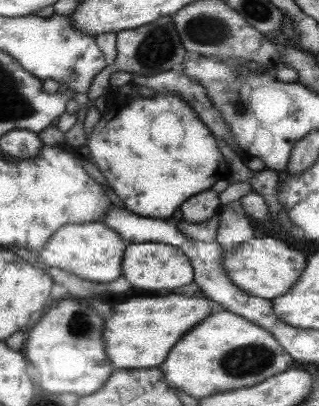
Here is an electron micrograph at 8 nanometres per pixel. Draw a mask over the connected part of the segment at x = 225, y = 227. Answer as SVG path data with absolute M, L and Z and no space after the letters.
M241 200L221 205L220 211L216 242L223 246L224 252L231 252L233 248L239 248L241 244L253 239L253 227L251 221L245 217Z

